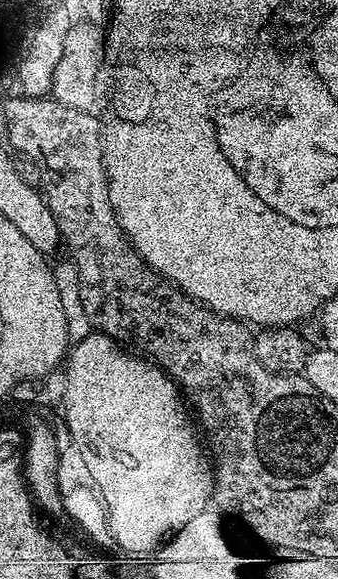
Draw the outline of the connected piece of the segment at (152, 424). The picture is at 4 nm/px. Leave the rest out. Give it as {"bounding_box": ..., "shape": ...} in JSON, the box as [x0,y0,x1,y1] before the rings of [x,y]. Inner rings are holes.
{"bounding_box":[61,331,213,548],"shape":[[[92,331],[91,335],[85,337],[83,341],[77,341],[73,344],[65,360],[67,387],[64,390],[61,416],[68,424],[69,434],[76,444],[77,450],[81,452],[82,461],[88,467],[93,482],[97,486],[101,486],[101,491],[107,496],[110,513],[113,522],[116,523],[118,538],[130,548],[152,548],[153,544],[162,537],[162,532],[168,533],[171,524],[190,522],[195,519],[195,513],[199,512],[199,508],[203,508],[204,502],[209,503],[213,500],[207,490],[207,488],[211,488],[211,480],[207,480],[209,477],[207,464],[203,464],[203,460],[199,460],[199,452],[195,452],[195,439],[191,437],[193,420],[189,412],[189,417],[187,417],[187,412],[184,409],[184,397],[181,396],[175,400],[175,388],[171,388],[171,384],[167,384],[167,380],[163,380],[163,376],[159,376],[159,372],[155,372],[155,368],[147,368],[147,363],[139,364],[139,360],[131,360],[131,356],[123,356],[123,347],[124,345],[120,341],[110,340],[102,332],[96,331]]]}

